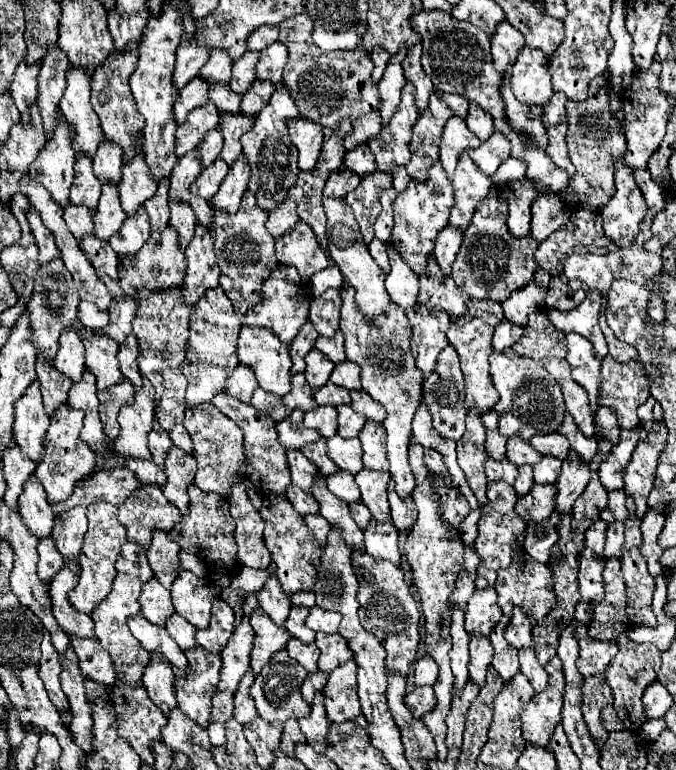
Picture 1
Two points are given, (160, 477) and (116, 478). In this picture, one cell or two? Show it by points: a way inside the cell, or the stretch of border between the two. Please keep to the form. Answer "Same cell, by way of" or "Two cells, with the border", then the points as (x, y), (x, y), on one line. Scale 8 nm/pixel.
Two cells, with the border (125, 465), (130, 470), (132, 470), (134, 474), (136, 474), (136, 476), (140, 479), (140, 482), (143, 483), (143, 485)

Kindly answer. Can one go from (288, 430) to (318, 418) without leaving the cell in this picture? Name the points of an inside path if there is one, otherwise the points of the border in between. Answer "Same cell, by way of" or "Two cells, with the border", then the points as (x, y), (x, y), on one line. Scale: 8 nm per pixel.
Two cells, with the border (304, 412), (304, 426), (307, 426), (309, 429), (317, 430), (323, 437)

